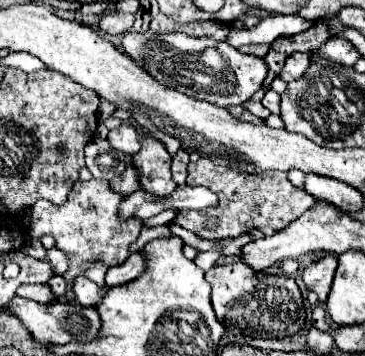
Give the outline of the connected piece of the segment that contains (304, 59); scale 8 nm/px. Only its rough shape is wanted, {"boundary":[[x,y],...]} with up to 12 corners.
{"boundary":[[293,52],[281,70],[285,82],[303,76],[309,64],[305,52]]}

